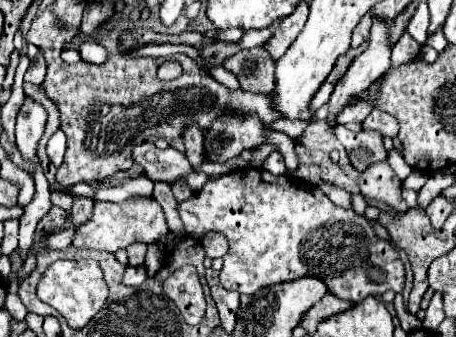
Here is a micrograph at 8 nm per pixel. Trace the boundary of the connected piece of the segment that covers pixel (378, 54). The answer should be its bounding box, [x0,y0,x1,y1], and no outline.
[327,20,391,134]

